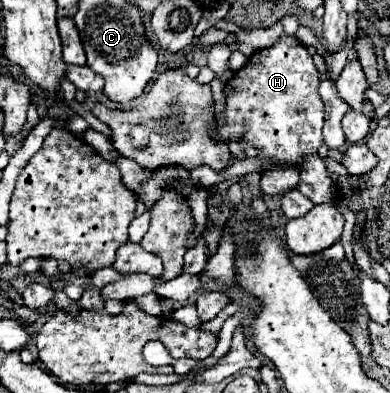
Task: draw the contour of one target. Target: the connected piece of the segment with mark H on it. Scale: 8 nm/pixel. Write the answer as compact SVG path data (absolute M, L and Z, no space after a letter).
M283 34L273 46L257 50L225 86L225 122L215 122L215 138L245 138L259 150L259 158L267 170L301 168L305 156L317 154L323 144L324 104L317 94L317 84L317 68L307 48L295 36Z

